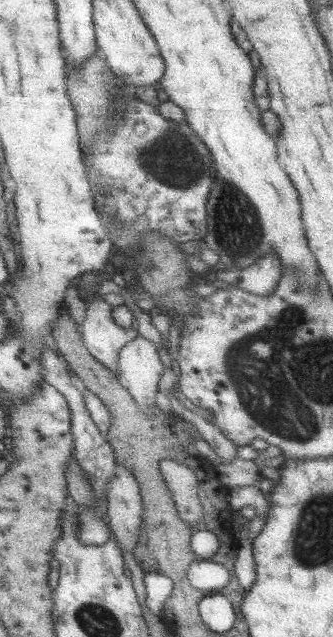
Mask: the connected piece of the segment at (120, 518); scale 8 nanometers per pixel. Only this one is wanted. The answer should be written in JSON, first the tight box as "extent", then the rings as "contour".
{"extent":[108,467,145,552],"contour":[[[116,467],[115,482],[108,494],[109,526],[123,552],[133,552],[140,538],[145,506],[141,486],[132,471]]]}

